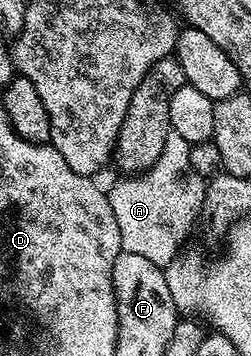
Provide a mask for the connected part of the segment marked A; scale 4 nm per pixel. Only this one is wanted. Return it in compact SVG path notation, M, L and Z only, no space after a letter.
M171 131L153 167L143 173L120 178L121 181L107 191L121 234L123 252L144 256L162 269L179 255L181 245L202 216L207 181L189 169L190 149L187 140Z

